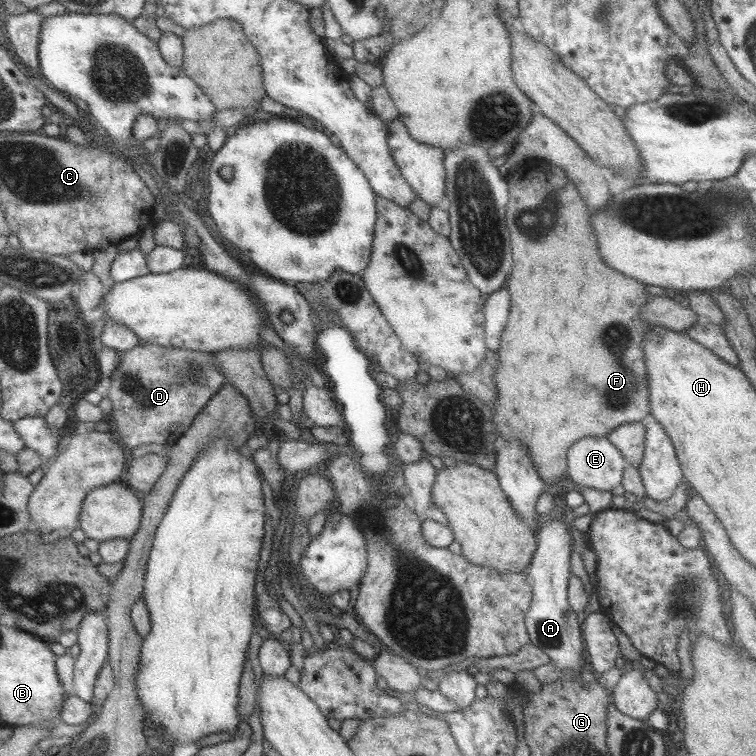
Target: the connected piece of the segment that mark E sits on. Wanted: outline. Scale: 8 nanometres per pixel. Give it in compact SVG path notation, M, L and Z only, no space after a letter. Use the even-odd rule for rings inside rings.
M585 436L566 452L566 473L577 488L610 491L619 486L628 462L605 436Z

